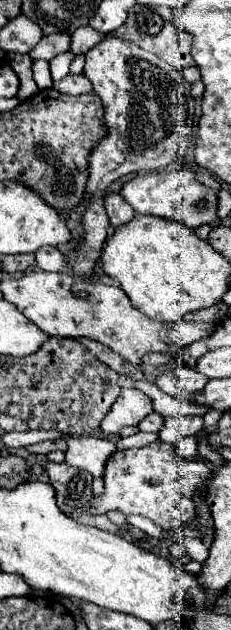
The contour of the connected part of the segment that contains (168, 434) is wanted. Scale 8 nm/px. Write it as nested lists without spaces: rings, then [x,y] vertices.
[[[169,415],[165,417],[165,425],[159,431],[159,439],[163,443],[169,445],[177,445],[179,439],[189,437],[189,435],[197,435],[203,429],[203,417],[195,415],[185,415],[185,417],[177,417],[177,415]]]

